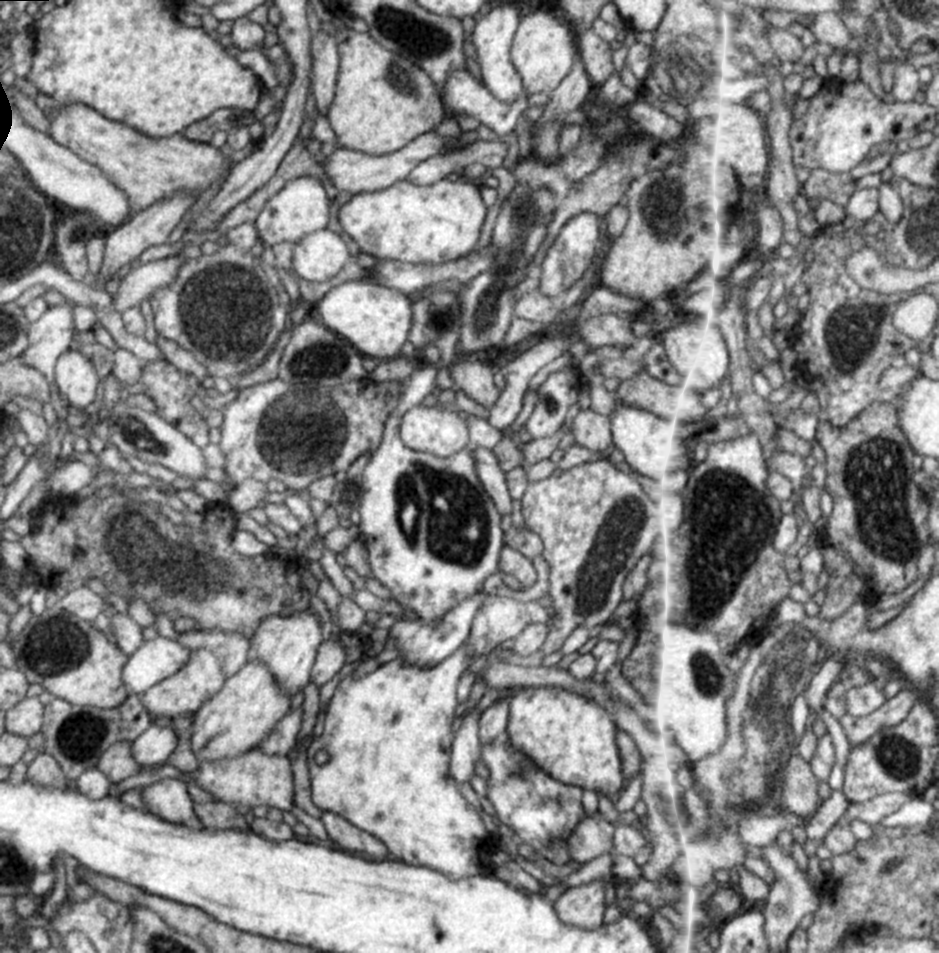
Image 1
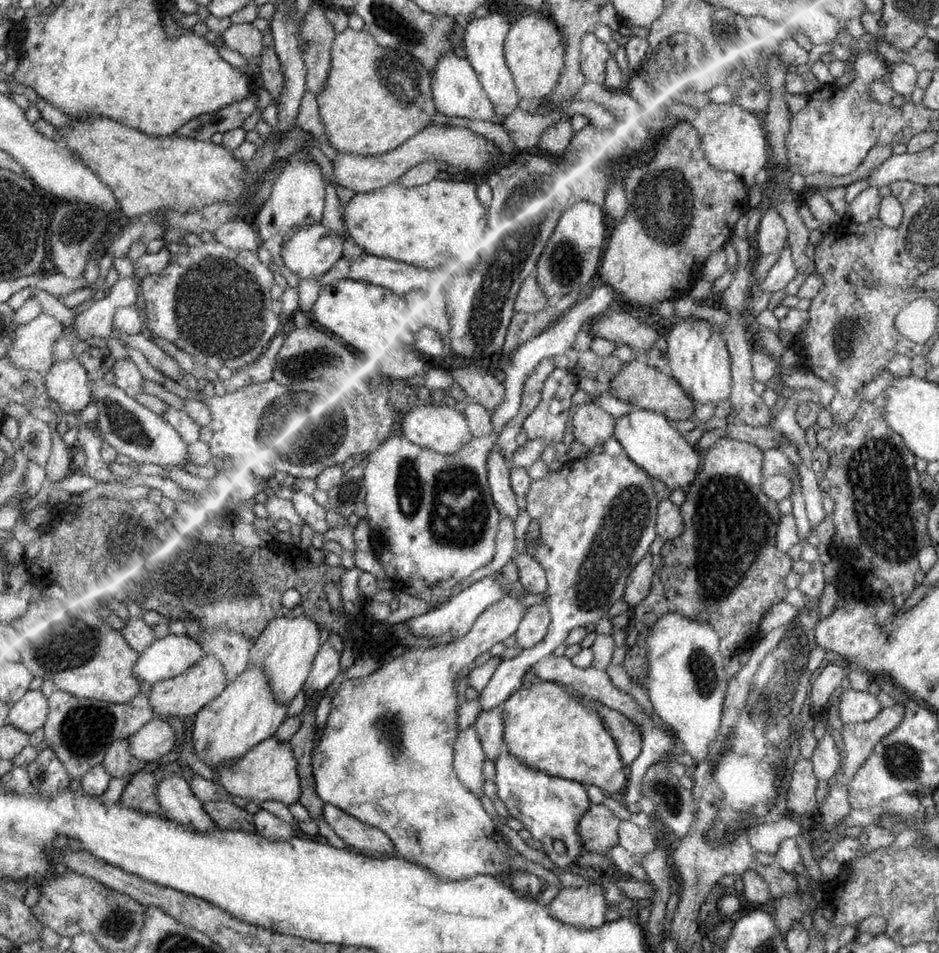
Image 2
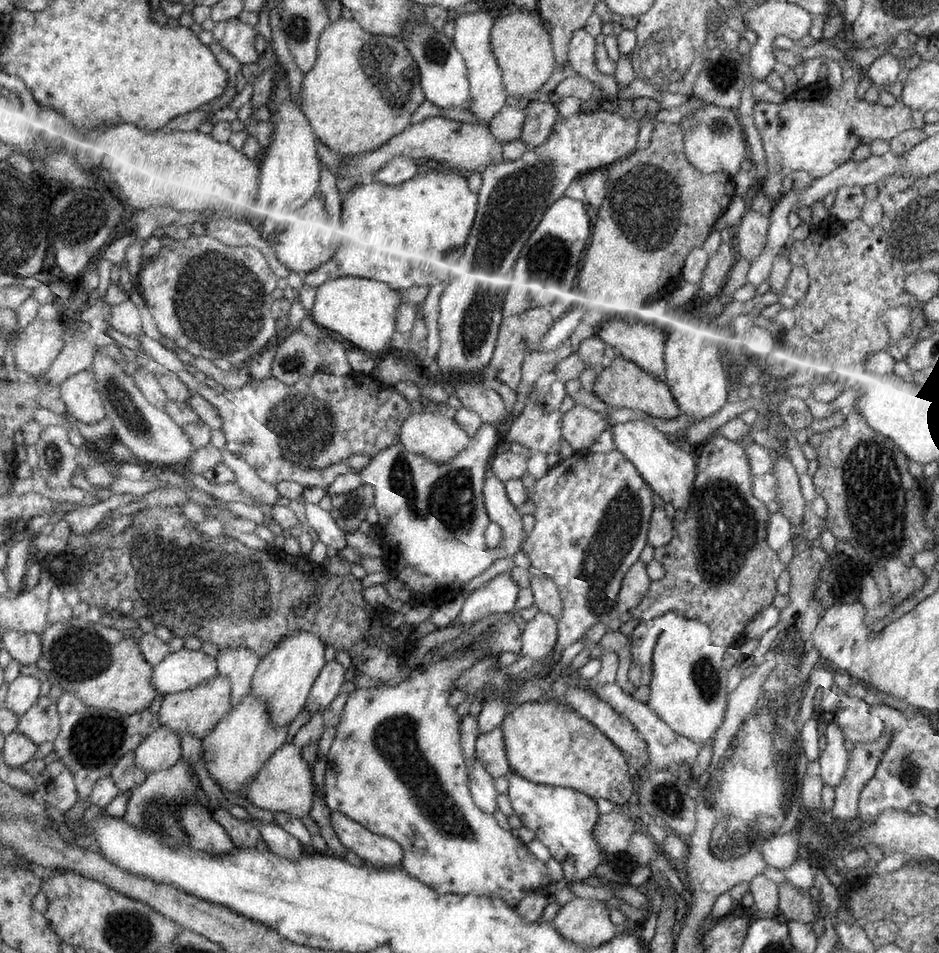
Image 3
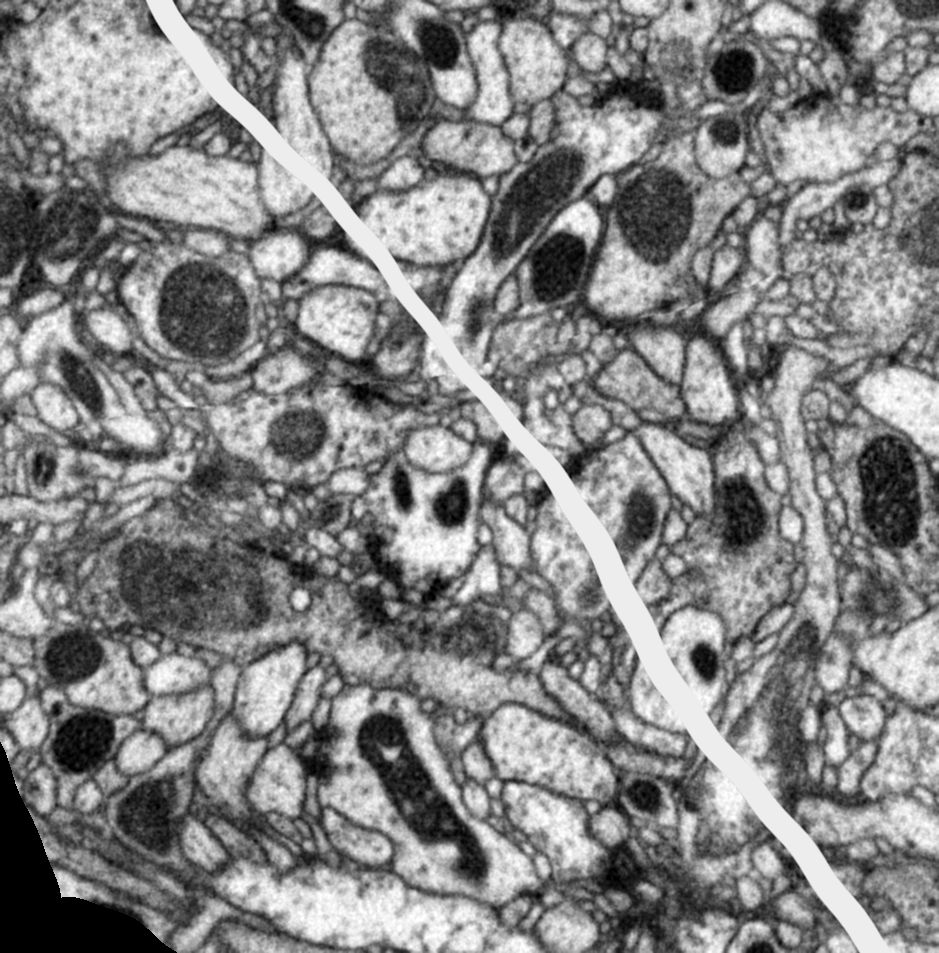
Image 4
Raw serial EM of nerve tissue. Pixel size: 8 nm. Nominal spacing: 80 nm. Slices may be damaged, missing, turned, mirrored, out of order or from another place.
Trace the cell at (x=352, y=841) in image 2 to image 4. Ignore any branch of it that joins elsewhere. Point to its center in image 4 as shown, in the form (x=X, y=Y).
(x=366, y=848)

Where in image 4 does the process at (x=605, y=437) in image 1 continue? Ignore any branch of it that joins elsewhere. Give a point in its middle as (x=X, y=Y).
(x=591, y=421)

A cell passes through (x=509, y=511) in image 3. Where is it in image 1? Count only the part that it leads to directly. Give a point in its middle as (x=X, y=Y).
(x=493, y=479)

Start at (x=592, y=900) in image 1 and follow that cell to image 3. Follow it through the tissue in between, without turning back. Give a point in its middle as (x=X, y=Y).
(x=585, y=921)

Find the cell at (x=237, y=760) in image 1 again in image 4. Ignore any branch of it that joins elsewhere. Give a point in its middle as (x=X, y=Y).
(x=278, y=787)

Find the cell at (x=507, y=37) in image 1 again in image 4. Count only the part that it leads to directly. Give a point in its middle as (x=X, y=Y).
(x=494, y=105)

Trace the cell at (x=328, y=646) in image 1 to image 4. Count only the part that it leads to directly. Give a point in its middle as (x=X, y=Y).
(x=308, y=695)

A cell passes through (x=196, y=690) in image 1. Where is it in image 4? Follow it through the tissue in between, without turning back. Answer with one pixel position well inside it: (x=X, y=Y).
(x=179, y=719)

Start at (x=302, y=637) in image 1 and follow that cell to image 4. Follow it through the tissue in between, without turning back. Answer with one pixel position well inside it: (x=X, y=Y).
(x=266, y=689)

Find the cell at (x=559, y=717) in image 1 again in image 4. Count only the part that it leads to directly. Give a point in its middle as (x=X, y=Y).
(x=524, y=746)

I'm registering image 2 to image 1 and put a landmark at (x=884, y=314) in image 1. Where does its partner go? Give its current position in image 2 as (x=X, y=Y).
(x=887, y=316)

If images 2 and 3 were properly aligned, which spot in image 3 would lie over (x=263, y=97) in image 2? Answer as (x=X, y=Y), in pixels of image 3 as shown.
(x=253, y=89)

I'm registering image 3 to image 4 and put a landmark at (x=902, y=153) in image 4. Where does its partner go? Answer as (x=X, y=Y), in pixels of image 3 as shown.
(x=891, y=151)

